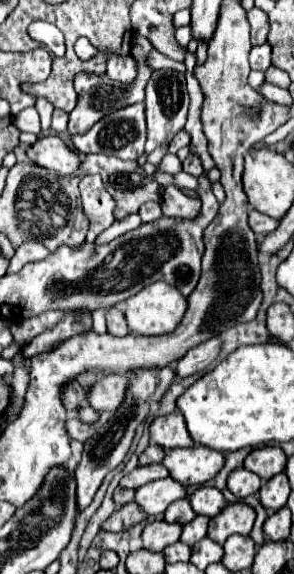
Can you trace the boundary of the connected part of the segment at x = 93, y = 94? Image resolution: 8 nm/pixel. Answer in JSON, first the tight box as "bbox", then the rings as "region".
{"bbox":[69,35,153,135],"region":[[[141,35],[133,37],[131,55],[139,61],[139,77],[133,85],[117,85],[117,81],[109,81],[107,75],[95,75],[95,73],[79,73],[75,77],[75,91],[79,95],[79,101],[77,101],[77,107],[69,113],[69,135],[81,135],[81,133],[89,131],[91,125],[95,125],[99,119],[103,119],[111,111],[123,109],[133,103],[143,103],[145,81],[149,81],[149,73],[151,73],[151,69],[145,65],[145,55],[151,51],[151,47],[153,45],[145,37],[141,37]]]}

